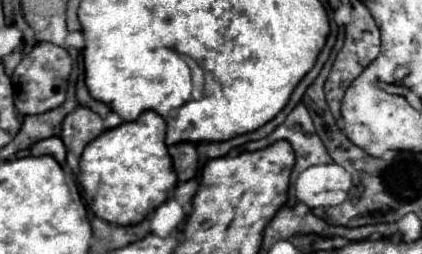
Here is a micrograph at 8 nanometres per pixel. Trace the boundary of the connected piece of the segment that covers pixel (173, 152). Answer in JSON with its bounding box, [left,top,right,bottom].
[170,143,198,183]

